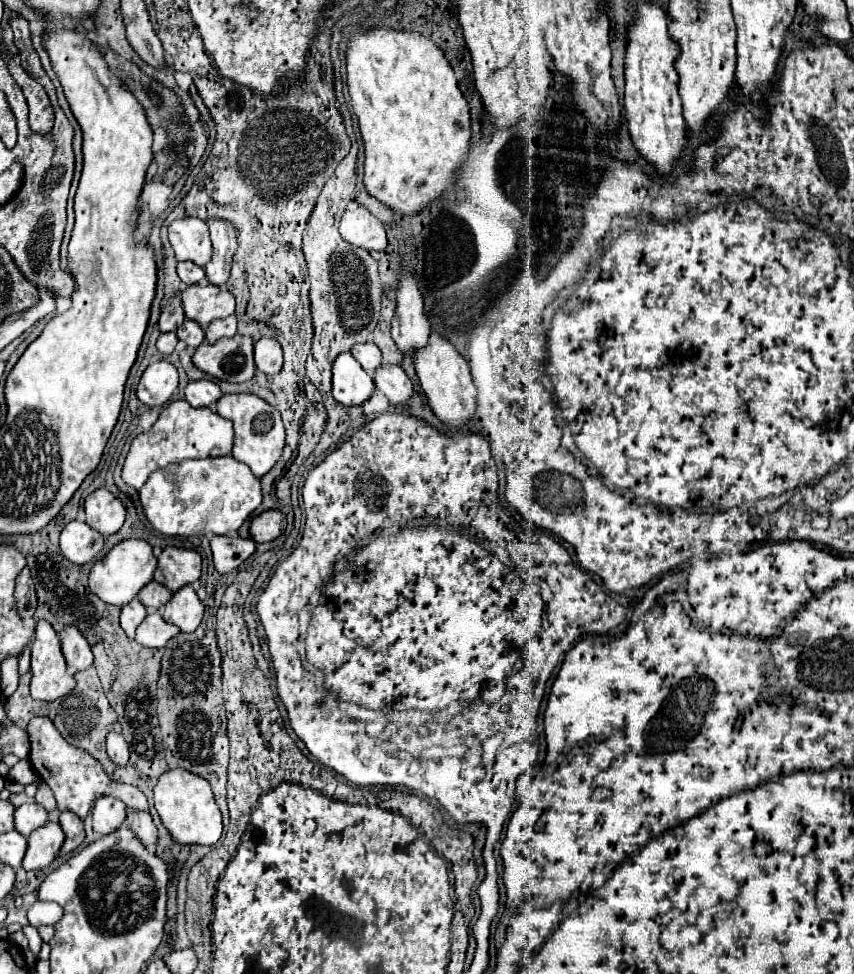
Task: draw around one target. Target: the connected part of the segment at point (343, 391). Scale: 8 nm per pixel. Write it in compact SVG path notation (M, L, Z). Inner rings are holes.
M341 352L333 362L333 398L343 406L357 406L369 400L375 384L351 352Z

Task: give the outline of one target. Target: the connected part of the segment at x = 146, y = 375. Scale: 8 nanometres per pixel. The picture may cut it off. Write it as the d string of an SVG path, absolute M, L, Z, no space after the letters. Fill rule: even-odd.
M157 360L149 364L143 372L137 386L137 398L149 408L161 408L171 400L177 390L177 384L177 368L167 360Z

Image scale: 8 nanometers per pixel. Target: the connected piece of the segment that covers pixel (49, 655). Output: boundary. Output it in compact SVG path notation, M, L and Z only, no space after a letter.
M39 620L35 626L35 642L31 644L31 696L37 700L57 700L75 688L73 676L67 672L67 664L61 652L61 642L47 620Z

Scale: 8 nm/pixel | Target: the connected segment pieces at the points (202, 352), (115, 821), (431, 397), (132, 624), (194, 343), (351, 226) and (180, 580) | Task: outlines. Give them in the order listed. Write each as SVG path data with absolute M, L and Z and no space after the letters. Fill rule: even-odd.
M241 334L219 338L215 344L203 342L193 354L193 364L219 380L247 382L247 378L253 378L255 374L253 344L251 336Z
M99 798L93 808L93 830L99 836L113 834L125 822L127 808L117 798Z
M431 330L427 346L415 350L413 364L415 364L417 378L421 382L421 388L423 388L425 396L427 396L429 406L435 412L435 416L441 422L451 424L455 428L463 426L475 412L477 388L473 384L473 376L471 376L469 364L459 354L459 350L445 336L441 336L437 330Z
M133 598L129 604L125 604L121 608L121 628L125 630L125 634L129 638L135 636L135 630L143 622L145 614L147 614L147 608L143 608L137 598Z
M185 318L185 322L177 328L177 338L183 340L189 350L195 350L203 342L203 328L197 322Z
M357 206L353 210L347 208L341 218L339 232L343 240L365 250L385 250L387 246L383 224L365 206Z
M167 546L157 560L159 564L155 570L155 580L167 586L171 592L199 580L201 576L201 556L195 550Z

